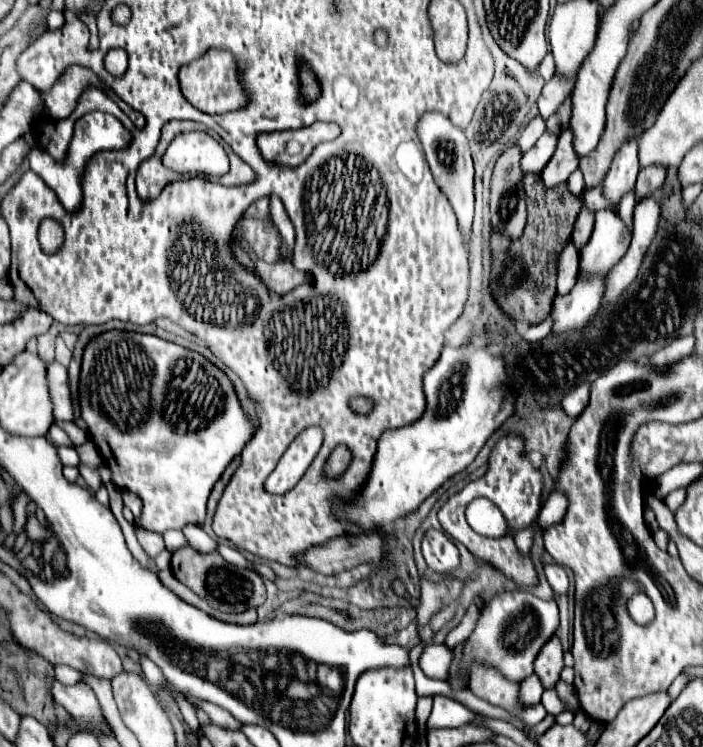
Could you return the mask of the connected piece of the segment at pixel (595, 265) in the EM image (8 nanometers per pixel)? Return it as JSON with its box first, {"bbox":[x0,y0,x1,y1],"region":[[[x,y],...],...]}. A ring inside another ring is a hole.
{"bbox":[579,209,631,277],"region":[[[603,209],[595,213],[595,229],[587,245],[579,251],[579,277],[605,277],[625,255],[631,235],[617,211]]]}

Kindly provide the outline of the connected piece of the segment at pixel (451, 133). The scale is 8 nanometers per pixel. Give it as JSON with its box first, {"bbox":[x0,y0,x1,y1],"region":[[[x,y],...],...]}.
{"bbox":[415,111,473,241],"region":[[[429,111],[429,113],[421,115],[415,131],[423,145],[427,163],[431,165],[435,183],[441,187],[441,191],[451,201],[451,207],[463,229],[465,241],[469,241],[469,229],[471,229],[471,221],[473,221],[473,161],[471,161],[465,133],[463,133],[463,129],[455,127],[445,115],[441,115],[437,111]]]}

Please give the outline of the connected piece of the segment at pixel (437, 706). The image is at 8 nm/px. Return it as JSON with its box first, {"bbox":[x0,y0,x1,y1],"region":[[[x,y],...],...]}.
{"bbox":[425,695,477,731],"region":[[[433,695],[433,711],[425,723],[427,731],[439,727],[461,727],[463,723],[477,721],[477,715],[467,709],[463,703],[447,697],[447,695]]]}

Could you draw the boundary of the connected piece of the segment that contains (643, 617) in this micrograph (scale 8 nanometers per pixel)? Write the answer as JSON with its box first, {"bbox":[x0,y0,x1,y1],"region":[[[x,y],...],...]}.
{"bbox":[627,593,655,625],"region":[[[637,593],[627,601],[627,613],[637,625],[647,625],[647,623],[651,623],[655,619],[653,603],[643,593]]]}

